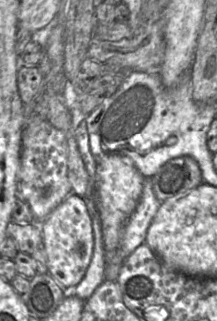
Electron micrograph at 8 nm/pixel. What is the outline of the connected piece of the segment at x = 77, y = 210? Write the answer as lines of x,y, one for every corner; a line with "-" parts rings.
71,193
43,221
42,247
47,254
48,273
63,288
76,287
91,262
94,248
92,218
86,199

